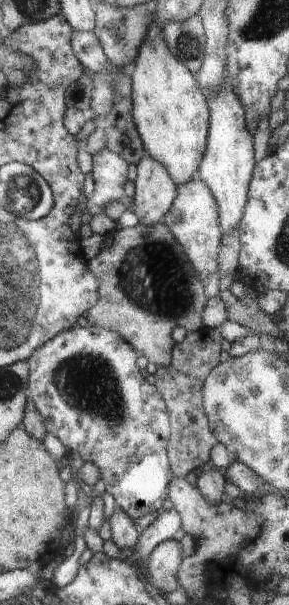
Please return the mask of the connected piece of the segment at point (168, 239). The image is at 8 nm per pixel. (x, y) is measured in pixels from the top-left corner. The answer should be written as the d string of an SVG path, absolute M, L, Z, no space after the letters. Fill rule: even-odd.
M162 222L150 226L143 223L126 228L117 226L106 235L99 253L87 261L93 275L99 280L100 296L96 305L88 311L87 321L91 326L117 332L148 361L156 363L160 368L167 368L172 363L172 350L175 347L173 330L181 326L189 333L203 327L202 311L207 301L203 292L204 282L194 270L176 236Z

